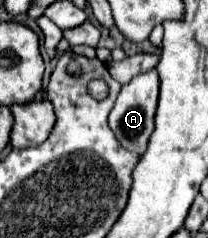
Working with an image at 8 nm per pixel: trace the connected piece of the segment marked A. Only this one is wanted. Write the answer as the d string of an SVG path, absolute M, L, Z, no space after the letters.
M156 70L144 72L142 76L134 76L132 82L122 86L118 100L110 112L110 128L120 142L122 148L142 156L148 146L148 138L154 132L154 114L156 114L156 102L158 102L158 90L160 90L160 78Z

